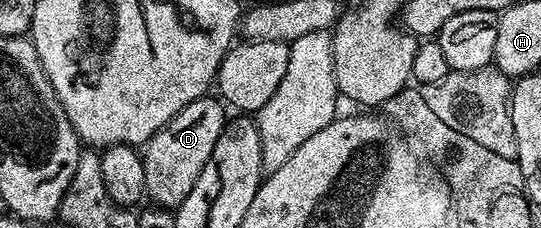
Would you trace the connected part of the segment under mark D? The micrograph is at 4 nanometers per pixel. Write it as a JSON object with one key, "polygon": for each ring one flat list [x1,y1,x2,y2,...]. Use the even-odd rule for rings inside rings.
{"polygon":[[205,95,194,99,194,103,186,103,186,107,166,123,166,127,158,130,142,146,146,171,144,191,151,204,175,211,182,199,190,195,194,183,198,183,198,175,202,175,202,167,206,167,210,155,214,155,214,143,218,143,218,135,222,135,226,124,225,106,213,97]]}

